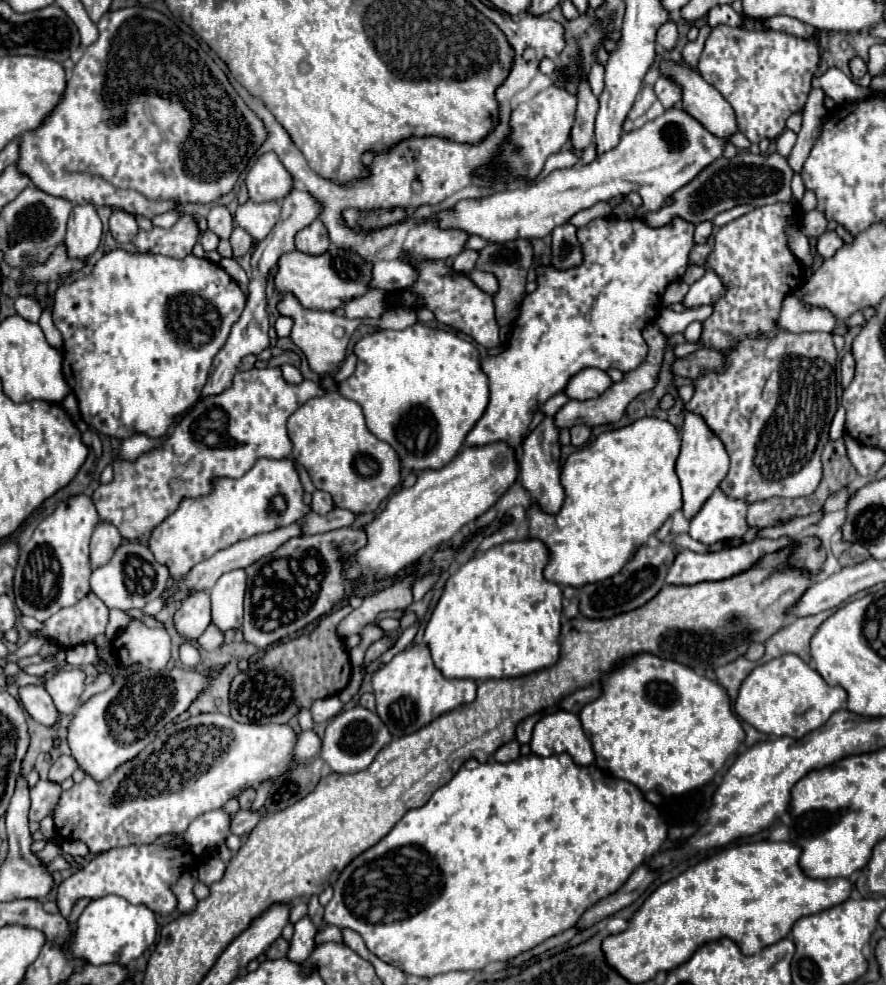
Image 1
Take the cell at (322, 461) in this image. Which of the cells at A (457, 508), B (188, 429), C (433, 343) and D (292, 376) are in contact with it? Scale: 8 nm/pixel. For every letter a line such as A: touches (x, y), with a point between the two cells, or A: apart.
A: touches (392, 493)
B: touches (293, 413)
C: touches (367, 426)
D: apart

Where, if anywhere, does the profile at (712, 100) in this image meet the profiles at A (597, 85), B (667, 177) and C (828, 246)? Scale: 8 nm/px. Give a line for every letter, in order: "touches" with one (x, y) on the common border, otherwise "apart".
A: apart
B: touches (703, 125)
C: apart

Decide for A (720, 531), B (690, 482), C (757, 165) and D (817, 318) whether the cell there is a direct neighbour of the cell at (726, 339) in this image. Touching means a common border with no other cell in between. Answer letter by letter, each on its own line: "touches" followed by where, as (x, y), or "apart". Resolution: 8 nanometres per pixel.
A: touches (733, 497)
B: touches (717, 437)
C: touches (773, 203)
D: touches (790, 331)

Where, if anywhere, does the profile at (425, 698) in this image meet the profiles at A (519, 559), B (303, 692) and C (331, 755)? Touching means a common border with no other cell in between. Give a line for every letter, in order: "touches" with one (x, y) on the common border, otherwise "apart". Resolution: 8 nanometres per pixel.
A: touches (441, 671)
B: apart
C: touches (384, 723)

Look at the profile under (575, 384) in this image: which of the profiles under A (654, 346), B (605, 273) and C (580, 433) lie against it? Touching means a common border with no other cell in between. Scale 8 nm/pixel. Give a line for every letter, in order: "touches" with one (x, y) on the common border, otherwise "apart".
A: touches (591, 398)
B: touches (584, 369)
C: apart

